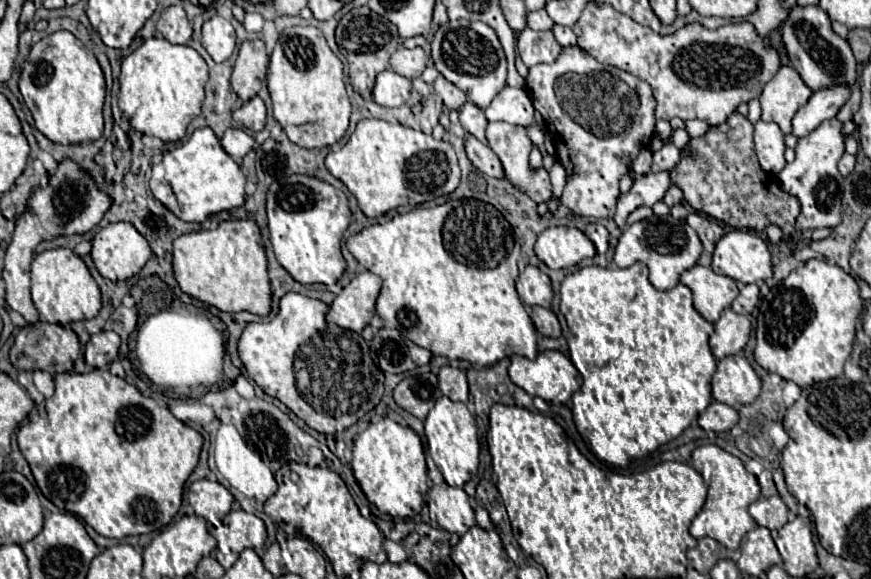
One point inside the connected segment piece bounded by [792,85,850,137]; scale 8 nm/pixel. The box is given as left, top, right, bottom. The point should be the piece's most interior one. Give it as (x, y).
(824, 104)

